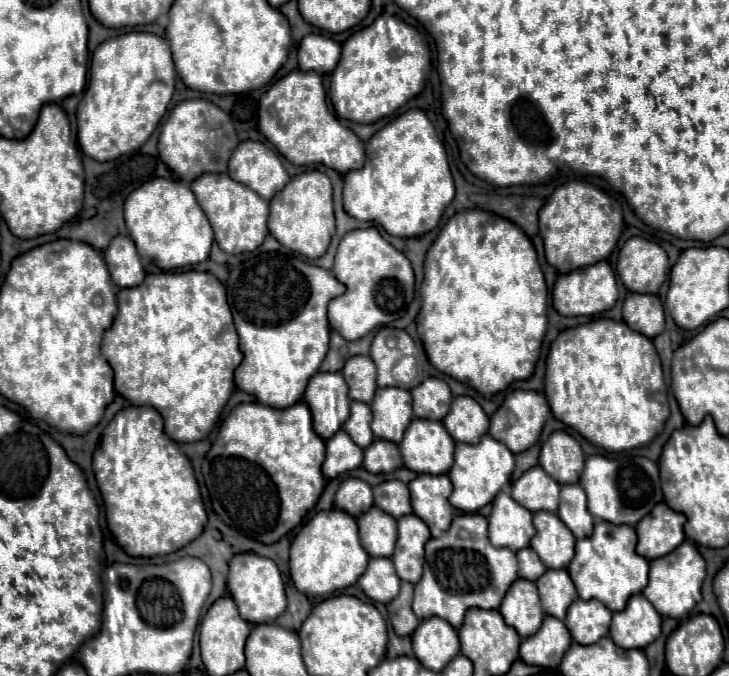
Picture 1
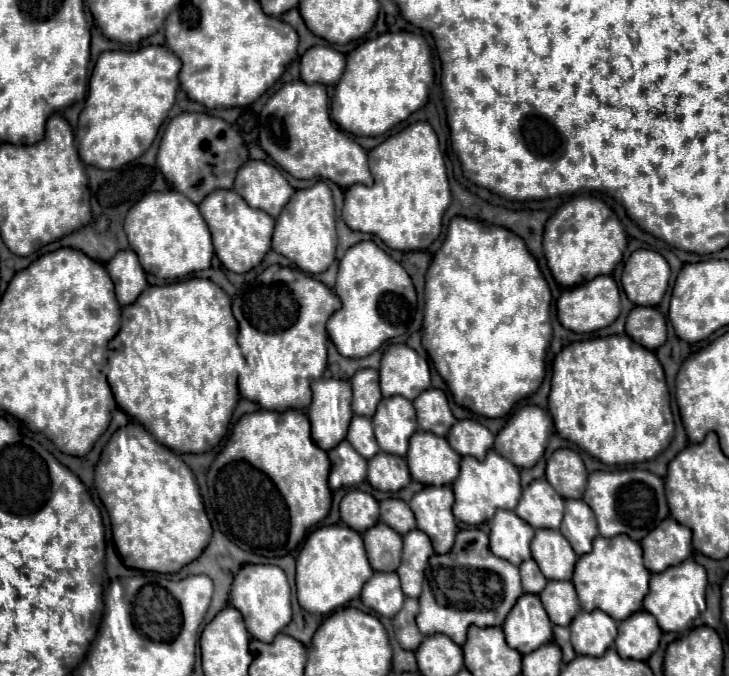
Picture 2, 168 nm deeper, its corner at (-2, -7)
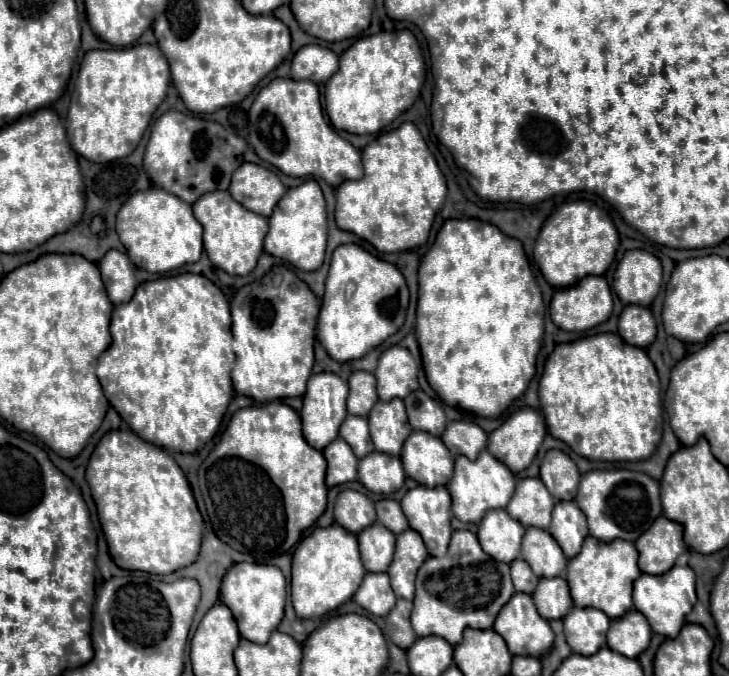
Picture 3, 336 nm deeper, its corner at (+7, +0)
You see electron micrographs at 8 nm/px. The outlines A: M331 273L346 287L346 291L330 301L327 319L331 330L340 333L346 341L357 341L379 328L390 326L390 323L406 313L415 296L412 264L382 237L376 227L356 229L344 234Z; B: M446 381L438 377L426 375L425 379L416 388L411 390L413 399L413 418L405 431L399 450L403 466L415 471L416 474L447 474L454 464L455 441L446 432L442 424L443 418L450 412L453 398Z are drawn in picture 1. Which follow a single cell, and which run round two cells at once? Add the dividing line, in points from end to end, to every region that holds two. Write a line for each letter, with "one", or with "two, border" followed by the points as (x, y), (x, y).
A: one
B: two, border (415, 418), (424, 417), (441, 422)

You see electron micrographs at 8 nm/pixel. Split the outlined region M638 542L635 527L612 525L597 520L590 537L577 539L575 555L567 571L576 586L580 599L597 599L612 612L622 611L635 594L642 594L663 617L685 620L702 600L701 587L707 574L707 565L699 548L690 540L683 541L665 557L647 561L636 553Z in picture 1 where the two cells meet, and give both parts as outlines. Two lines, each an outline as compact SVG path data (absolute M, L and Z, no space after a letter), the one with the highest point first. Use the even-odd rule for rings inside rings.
M597 520L590 537L577 539L575 555L567 571L576 586L580 599L597 599L612 612L622 611L627 601L635 594L641 594L649 580L649 561L636 553L638 542L635 527L612 525Z
M690 540L683 541L665 557L649 561L649 580L641 594L657 609L663 617L685 620L695 611L695 606L702 600L701 587L707 574L707 565L699 548Z

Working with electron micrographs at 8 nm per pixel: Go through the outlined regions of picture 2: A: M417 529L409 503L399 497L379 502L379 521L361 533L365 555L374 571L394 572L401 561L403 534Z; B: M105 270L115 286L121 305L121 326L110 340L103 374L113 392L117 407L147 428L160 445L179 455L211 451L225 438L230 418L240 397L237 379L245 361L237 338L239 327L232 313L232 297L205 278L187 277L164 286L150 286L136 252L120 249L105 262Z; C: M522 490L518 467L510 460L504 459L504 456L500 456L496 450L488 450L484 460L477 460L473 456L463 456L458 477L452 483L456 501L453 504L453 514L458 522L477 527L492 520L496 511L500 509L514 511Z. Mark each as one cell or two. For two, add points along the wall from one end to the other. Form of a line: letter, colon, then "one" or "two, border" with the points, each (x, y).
A: two, border (379, 521), (382, 520), (402, 535)
B: two, border (149, 285), (134, 302), (121, 307)
C: one

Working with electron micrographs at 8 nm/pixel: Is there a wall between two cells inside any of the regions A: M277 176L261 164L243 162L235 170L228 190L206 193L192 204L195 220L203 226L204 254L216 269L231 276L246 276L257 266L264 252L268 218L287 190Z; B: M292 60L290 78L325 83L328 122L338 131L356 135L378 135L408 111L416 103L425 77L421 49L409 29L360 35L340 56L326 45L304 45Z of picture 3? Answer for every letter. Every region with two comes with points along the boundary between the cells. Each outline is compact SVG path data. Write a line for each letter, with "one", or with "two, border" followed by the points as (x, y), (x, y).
A: two, border (228, 189), (228, 192), (244, 208), (262, 214), (267, 218)
B: two, border (339, 56), (336, 71), (326, 83)

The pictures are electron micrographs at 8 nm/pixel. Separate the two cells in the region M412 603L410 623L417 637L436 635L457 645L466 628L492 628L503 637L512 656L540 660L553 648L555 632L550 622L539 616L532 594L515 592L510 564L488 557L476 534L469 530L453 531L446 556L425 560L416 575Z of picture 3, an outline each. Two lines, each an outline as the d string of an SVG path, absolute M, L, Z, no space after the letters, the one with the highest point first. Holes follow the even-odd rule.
M455 530L446 556L430 556L418 569L410 623L417 637L436 635L457 645L466 628L491 629L499 611L515 593L510 564L488 557L473 532Z
M515 593L510 601L501 608L492 627L505 640L508 653L512 656L528 656L536 660L548 655L553 648L555 632L550 622L539 616L532 594Z

